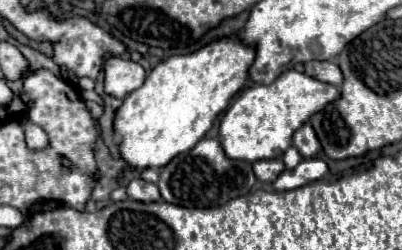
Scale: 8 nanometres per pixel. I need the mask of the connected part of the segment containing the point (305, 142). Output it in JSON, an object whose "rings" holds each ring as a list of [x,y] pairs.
{"rings":[[[304,124],[302,128],[298,128],[292,136],[292,144],[298,148],[298,152],[304,156],[304,158],[312,158],[320,152],[320,142],[312,130],[310,124]]]}

